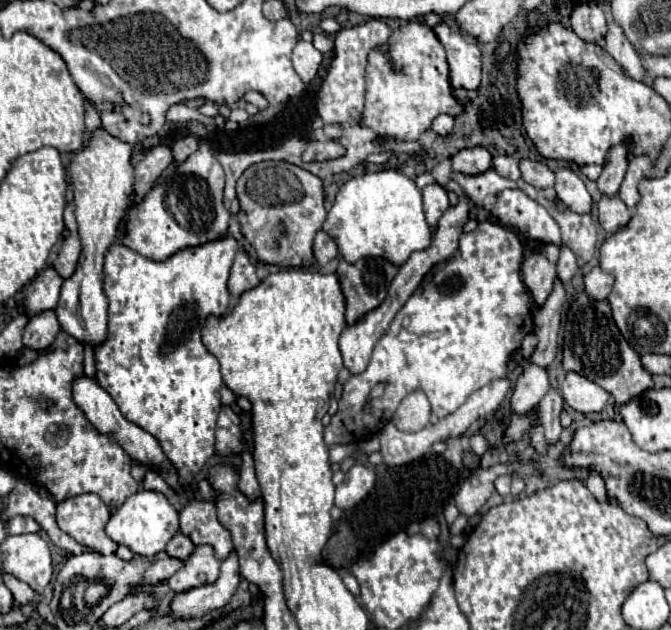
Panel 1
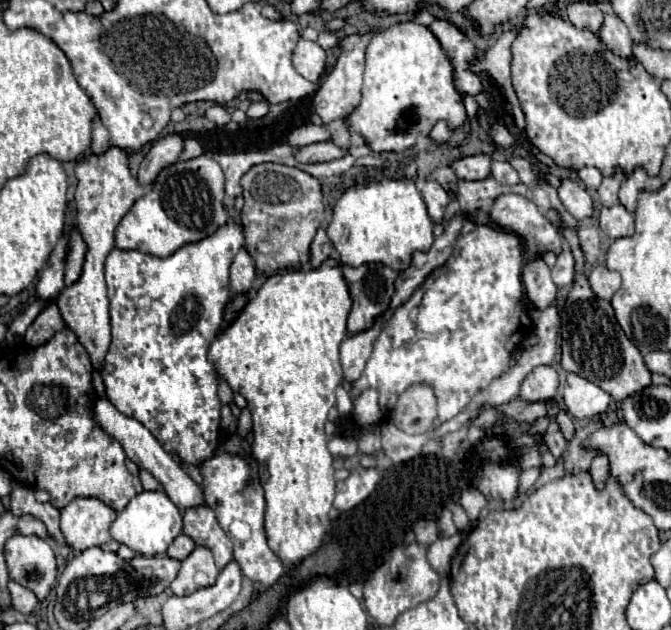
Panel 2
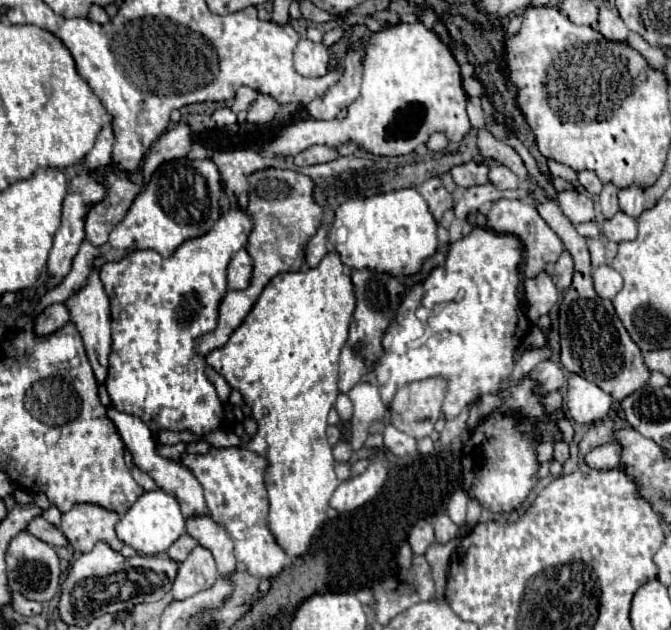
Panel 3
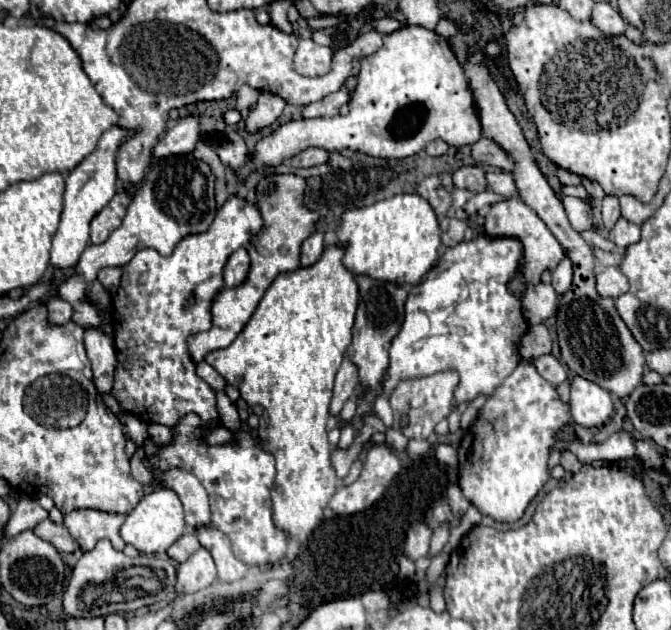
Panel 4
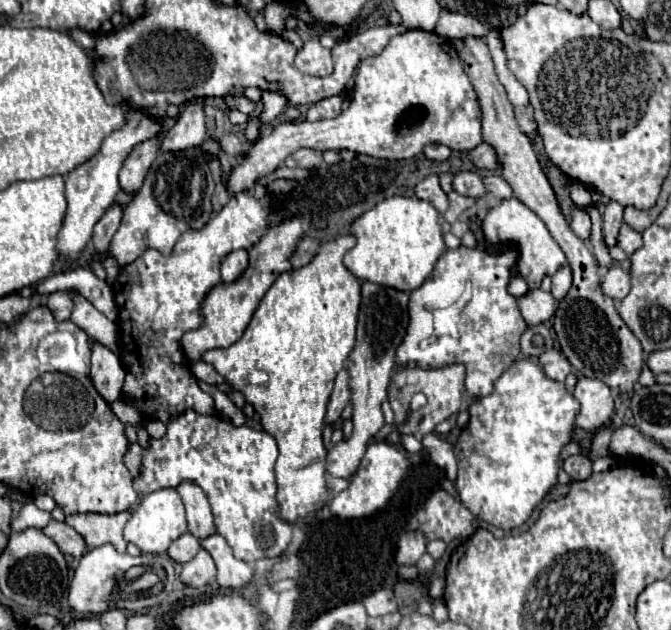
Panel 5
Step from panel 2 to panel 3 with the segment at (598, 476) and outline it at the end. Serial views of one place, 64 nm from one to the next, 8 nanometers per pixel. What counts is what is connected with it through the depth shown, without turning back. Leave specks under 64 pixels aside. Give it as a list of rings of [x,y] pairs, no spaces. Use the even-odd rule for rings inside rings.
[[[610,440],[610,442],[606,442],[606,444],[602,444],[602,446],[594,448],[594,450],[590,450],[590,452],[584,456],[584,460],[586,460],[586,464],[588,464],[590,468],[610,470],[610,468],[616,468],[616,466],[618,466],[618,462],[620,462],[620,452],[622,452],[620,444],[618,444],[616,440]]]

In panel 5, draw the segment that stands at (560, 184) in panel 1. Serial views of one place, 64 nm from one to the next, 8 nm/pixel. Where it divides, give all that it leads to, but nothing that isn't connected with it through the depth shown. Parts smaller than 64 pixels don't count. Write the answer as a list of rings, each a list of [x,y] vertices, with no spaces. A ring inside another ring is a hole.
[[[580,208],[574,210],[570,228],[574,230],[574,234],[576,234],[580,240],[584,240],[584,242],[590,240],[590,216],[588,216],[586,212],[582,212]]]

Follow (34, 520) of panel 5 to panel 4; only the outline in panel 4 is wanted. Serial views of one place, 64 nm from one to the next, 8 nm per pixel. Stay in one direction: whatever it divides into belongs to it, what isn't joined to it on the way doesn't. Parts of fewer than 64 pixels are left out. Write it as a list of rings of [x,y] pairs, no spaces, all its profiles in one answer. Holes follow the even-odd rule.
[[[22,498],[18,502],[18,508],[16,512],[10,516],[6,528],[4,528],[4,534],[10,538],[10,536],[16,536],[28,528],[36,528],[36,524],[40,524],[42,520],[48,518],[48,512],[44,508],[40,508],[36,504],[36,500],[32,498]]]

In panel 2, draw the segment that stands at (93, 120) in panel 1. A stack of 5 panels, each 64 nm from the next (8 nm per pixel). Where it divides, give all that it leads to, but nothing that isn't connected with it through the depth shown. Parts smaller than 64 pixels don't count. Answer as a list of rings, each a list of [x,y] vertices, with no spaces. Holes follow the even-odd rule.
[[[94,120],[92,126],[92,154],[100,156],[110,148],[110,140],[108,140],[108,132],[104,128],[104,124],[100,120]]]

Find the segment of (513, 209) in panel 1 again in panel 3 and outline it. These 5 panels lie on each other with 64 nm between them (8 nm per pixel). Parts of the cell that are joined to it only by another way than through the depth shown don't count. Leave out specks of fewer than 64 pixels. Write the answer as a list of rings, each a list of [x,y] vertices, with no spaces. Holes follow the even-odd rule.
[[[498,200],[494,202],[492,210],[488,212],[488,228],[494,232],[508,232],[512,236],[518,236],[524,244],[526,250],[526,266],[524,266],[524,276],[538,276],[548,262],[556,262],[564,250],[560,238],[550,230],[550,226],[540,218],[538,210],[530,204],[524,204],[520,200]]]

